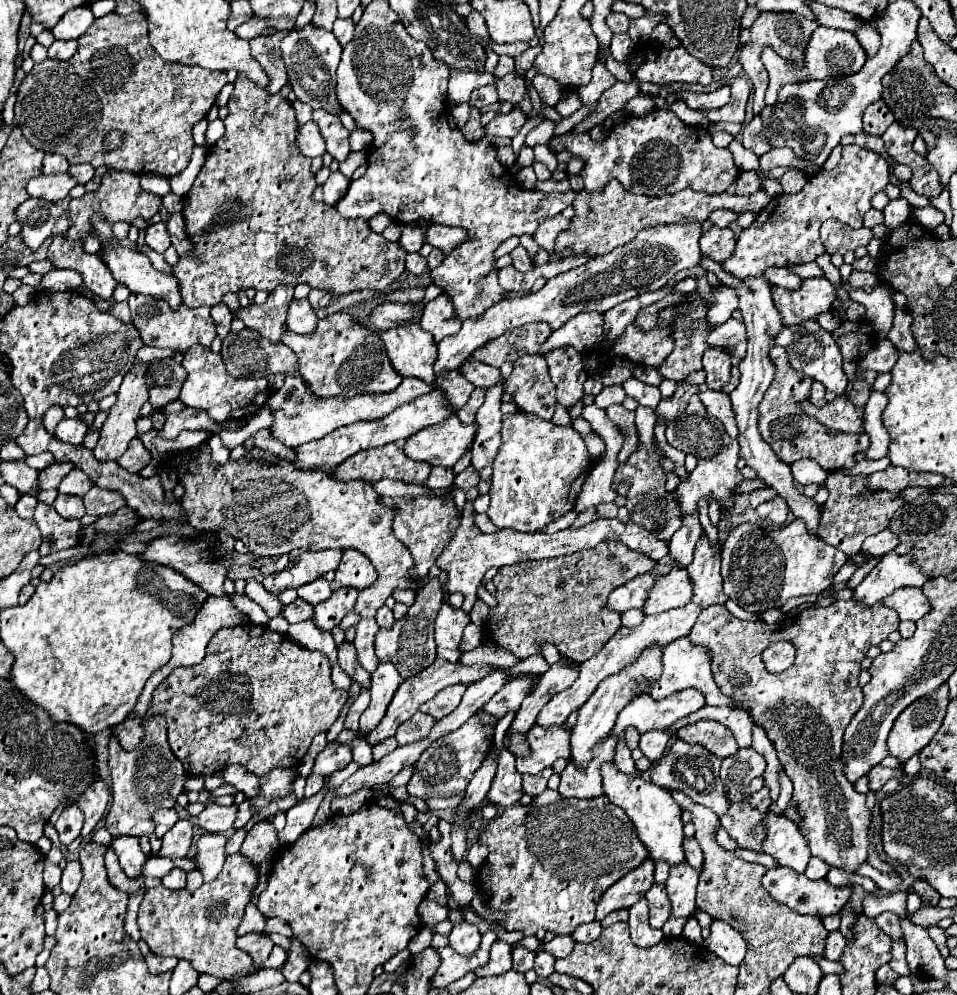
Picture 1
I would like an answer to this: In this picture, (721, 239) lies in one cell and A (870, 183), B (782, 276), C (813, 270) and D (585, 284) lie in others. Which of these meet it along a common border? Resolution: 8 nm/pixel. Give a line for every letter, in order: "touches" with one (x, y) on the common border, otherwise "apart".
A: touches (733, 252)
B: apart
C: apart
D: touches (699, 245)

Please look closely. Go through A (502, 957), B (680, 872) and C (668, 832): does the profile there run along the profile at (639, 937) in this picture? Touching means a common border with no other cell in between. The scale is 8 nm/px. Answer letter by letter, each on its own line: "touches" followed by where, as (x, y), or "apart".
A: apart
B: apart
C: apart

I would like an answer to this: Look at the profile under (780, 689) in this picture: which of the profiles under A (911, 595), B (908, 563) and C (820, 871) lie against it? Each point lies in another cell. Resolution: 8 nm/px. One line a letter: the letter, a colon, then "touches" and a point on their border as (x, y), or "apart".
A: touches (893, 610)
B: touches (864, 602)
C: touches (823, 860)

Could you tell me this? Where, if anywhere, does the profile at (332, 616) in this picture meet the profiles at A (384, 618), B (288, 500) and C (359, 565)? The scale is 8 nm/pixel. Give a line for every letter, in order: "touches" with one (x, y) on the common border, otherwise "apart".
A: apart
B: touches (356, 599)
C: touches (348, 586)

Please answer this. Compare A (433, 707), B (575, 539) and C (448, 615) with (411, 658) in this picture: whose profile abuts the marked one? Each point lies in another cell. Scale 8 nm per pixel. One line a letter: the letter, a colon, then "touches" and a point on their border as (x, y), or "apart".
A: apart
B: touches (438, 567)
C: touches (433, 630)

